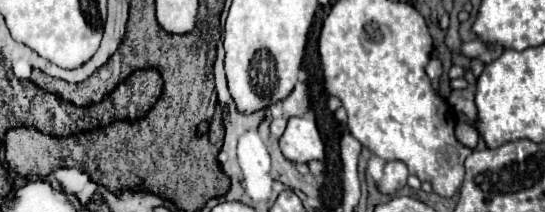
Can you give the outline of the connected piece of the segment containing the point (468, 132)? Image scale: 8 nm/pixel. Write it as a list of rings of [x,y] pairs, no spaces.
[[[458,122],[456,124],[456,138],[464,144],[464,146],[476,146],[478,142],[478,132],[472,124],[466,124],[466,122]]]

